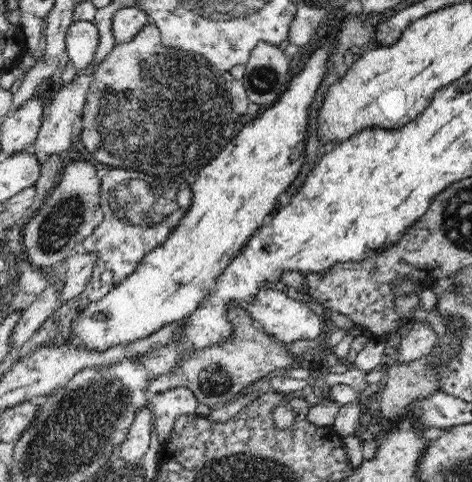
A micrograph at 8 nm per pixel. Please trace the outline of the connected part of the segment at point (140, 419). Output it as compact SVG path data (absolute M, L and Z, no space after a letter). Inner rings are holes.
M150 406L143 407L134 418L126 439L118 451L121 458L129 466L141 465L145 452L149 448L151 438L151 426L153 425L153 414ZM152 423L152 424L151 424Z

